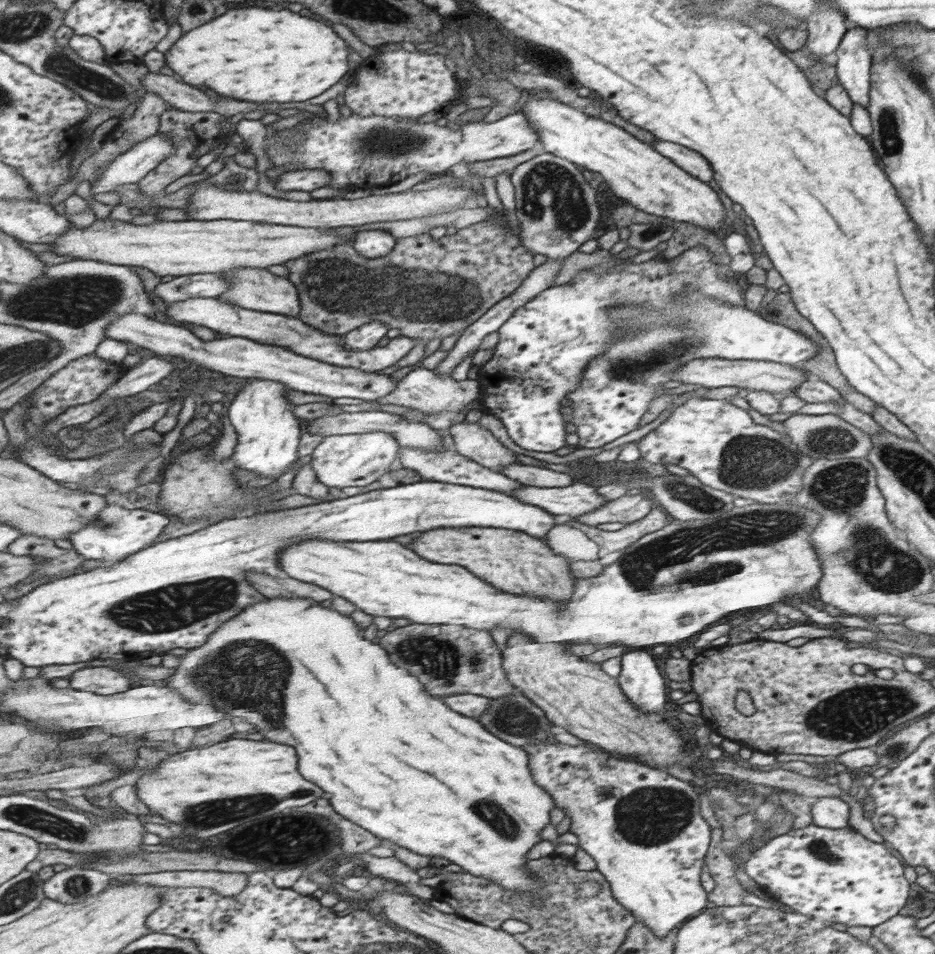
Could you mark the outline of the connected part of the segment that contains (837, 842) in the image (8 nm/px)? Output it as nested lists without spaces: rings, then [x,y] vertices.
[[[814,823],[808,825],[808,827],[802,829],[792,829],[784,835],[779,835],[770,839],[767,843],[754,851],[754,853],[746,857],[744,870],[748,877],[750,877],[756,884],[760,885],[760,888],[766,893],[770,894],[775,902],[779,901],[782,904],[790,907],[790,909],[796,910],[796,912],[802,912],[806,916],[812,916],[814,919],[828,920],[829,923],[838,922],[838,924],[846,924],[846,926],[870,926],[870,928],[878,927],[879,924],[885,924],[888,919],[894,918],[902,911],[904,906],[909,903],[910,895],[910,882],[907,878],[904,878],[904,868],[902,868],[902,862],[900,858],[892,856],[892,852],[884,846],[884,843],[870,842],[868,838],[864,838],[862,834],[858,834],[852,828],[826,828]]]

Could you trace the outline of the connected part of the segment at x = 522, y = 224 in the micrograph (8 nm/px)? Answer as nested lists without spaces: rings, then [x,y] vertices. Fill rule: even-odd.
[[[550,153],[536,155],[513,168],[511,181],[516,191],[516,218],[519,220],[518,233],[522,244],[544,260],[567,258],[576,252],[586,240],[592,239],[592,234],[598,226],[600,208],[596,204],[596,192],[584,180],[582,170],[574,168],[577,164],[568,159]]]

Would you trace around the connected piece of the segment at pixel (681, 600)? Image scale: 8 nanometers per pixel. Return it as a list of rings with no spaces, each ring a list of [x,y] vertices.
[[[788,500],[780,503],[768,504],[758,503],[750,504],[745,507],[734,507],[728,510],[722,520],[683,520],[670,519],[670,522],[664,529],[657,532],[652,532],[640,540],[634,542],[628,548],[620,552],[620,558],[612,565],[603,567],[603,571],[594,578],[584,578],[584,580],[576,580],[576,596],[572,596],[572,600],[564,606],[558,606],[556,602],[550,600],[538,600],[538,598],[528,598],[528,596],[514,596],[514,594],[504,594],[496,588],[492,588],[490,584],[486,584],[484,580],[476,578],[475,573],[468,572],[466,568],[460,568],[457,564],[436,564],[436,562],[428,562],[424,558],[420,558],[416,552],[412,552],[410,548],[392,542],[384,541],[330,541],[330,540],[306,540],[293,544],[288,547],[282,554],[283,569],[288,572],[289,576],[298,580],[315,584],[331,590],[335,595],[348,598],[350,602],[358,604],[360,610],[364,610],[366,614],[372,616],[386,616],[386,618],[410,618],[416,624],[438,624],[438,625],[460,625],[468,626],[468,628],[476,628],[476,630],[490,630],[494,626],[504,626],[510,630],[522,630],[524,634],[530,634],[534,640],[540,642],[574,642],[574,644],[626,644],[630,649],[652,648],[654,644],[670,644],[675,645],[680,640],[686,640],[690,636],[700,634],[710,622],[714,624],[716,620],[732,614],[732,612],[740,612],[740,610],[748,610],[748,608],[760,608],[760,606],[770,606],[776,602],[782,602],[784,598],[801,598],[806,600],[812,594],[814,588],[818,588],[820,580],[823,578],[822,559],[820,559],[818,549],[815,548],[815,542],[812,542],[812,530],[816,528],[816,524],[820,524],[819,512],[808,510],[798,506],[795,502]]]

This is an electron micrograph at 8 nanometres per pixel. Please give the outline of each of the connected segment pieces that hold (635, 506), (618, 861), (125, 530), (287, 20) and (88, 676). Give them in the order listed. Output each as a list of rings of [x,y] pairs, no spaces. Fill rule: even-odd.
[[[626,494],[617,499],[611,497],[605,505],[576,518],[568,515],[555,515],[555,520],[559,522],[559,525],[568,524],[570,520],[577,520],[592,527],[606,523],[629,525],[644,518],[651,509],[651,501],[646,496]]]
[[[540,741],[539,743],[532,743],[530,746],[526,746],[527,752],[530,753],[530,768],[534,773],[534,779],[536,783],[542,785],[544,789],[552,797],[556,806],[564,808],[563,812],[570,816],[572,824],[569,827],[569,831],[578,837],[580,851],[586,855],[589,855],[591,860],[596,862],[596,870],[603,873],[603,876],[611,884],[611,891],[614,893],[616,901],[622,904],[628,912],[632,913],[637,921],[646,923],[655,933],[655,936],[664,938],[672,932],[672,928],[678,928],[680,926],[680,920],[688,920],[694,916],[694,912],[698,914],[700,910],[704,910],[704,904],[708,902],[706,900],[706,890],[702,887],[700,882],[700,872],[702,872],[702,866],[704,866],[704,856],[708,852],[708,844],[710,844],[710,828],[706,824],[706,819],[700,816],[700,800],[698,800],[698,794],[694,792],[694,788],[690,786],[690,782],[684,782],[684,780],[678,780],[670,774],[666,774],[666,771],[649,767],[648,765],[642,765],[640,762],[625,761],[623,758],[613,757],[611,753],[606,751],[594,750],[590,745],[586,743],[578,746],[570,746],[558,742]]]
[[[107,504],[99,519],[88,524],[88,528],[76,532],[70,541],[74,548],[88,559],[106,560],[104,565],[116,564],[129,556],[148,548],[164,534],[170,524],[170,518],[164,512],[154,512],[148,509],[130,509],[121,505]]]
[[[238,8],[206,26],[200,26],[182,36],[182,40],[168,52],[168,64],[196,88],[214,88],[216,92],[248,100],[248,102],[304,102],[322,96],[334,88],[348,72],[352,72],[348,42],[330,26],[296,14],[292,10],[270,8]]]
[[[90,666],[72,676],[71,687],[110,696],[128,692],[132,688],[132,682],[130,676],[117,669]]]

